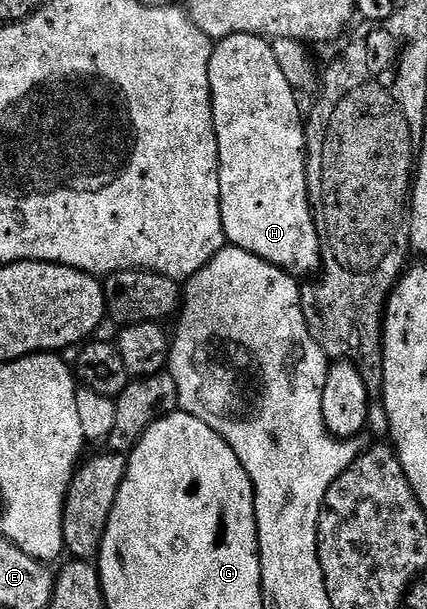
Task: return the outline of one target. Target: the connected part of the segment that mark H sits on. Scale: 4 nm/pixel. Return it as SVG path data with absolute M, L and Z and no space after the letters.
M233 35L227 39L217 40L213 44L214 52L208 65L208 81L210 82L210 100L212 101L212 113L214 114L214 128L218 138L218 184L220 185L220 209L222 210L222 224L226 234L226 242L229 246L239 247L264 261L271 263L273 267L279 267L281 271L295 277L313 276L322 270L322 250L320 249L320 237L316 233L314 214L310 211L310 198L308 197L308 177L306 176L306 129L304 126L304 111L298 108L296 89L284 77L284 69L276 61L276 53L271 40L262 39L259 35Z

